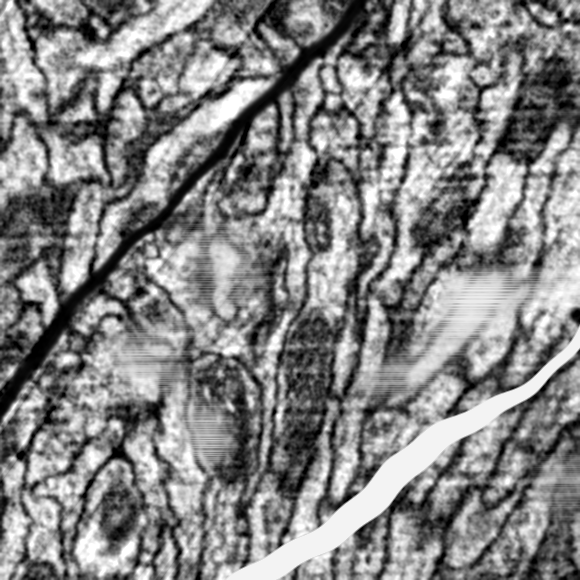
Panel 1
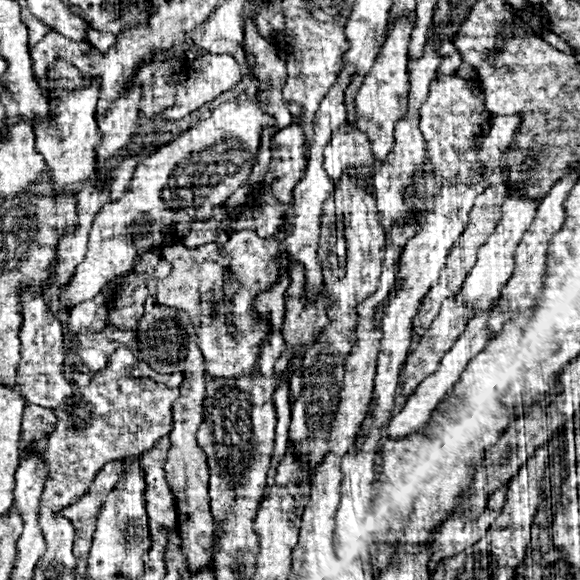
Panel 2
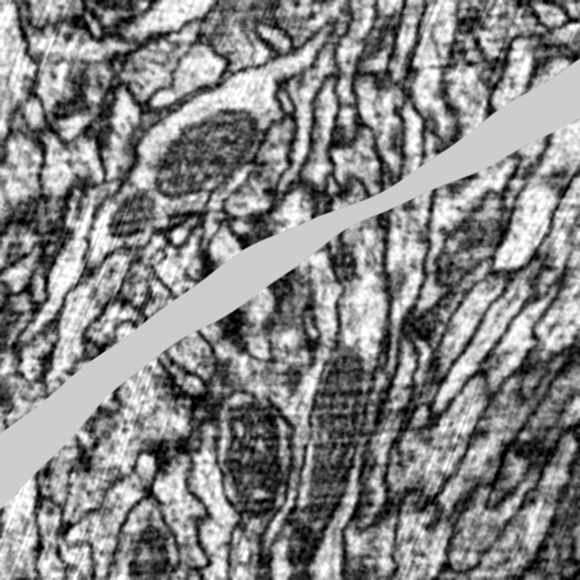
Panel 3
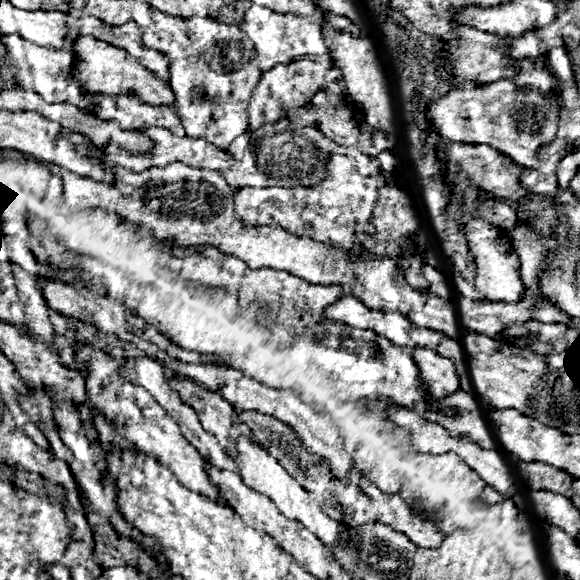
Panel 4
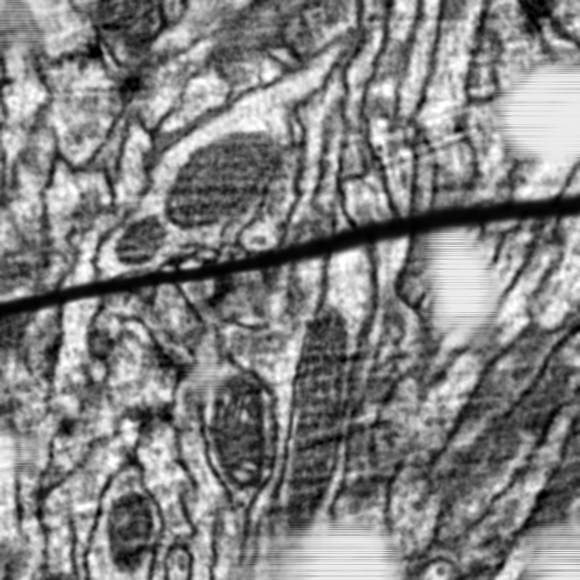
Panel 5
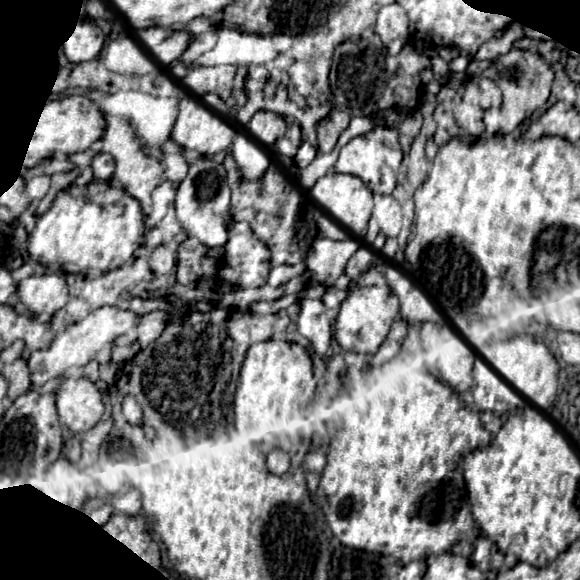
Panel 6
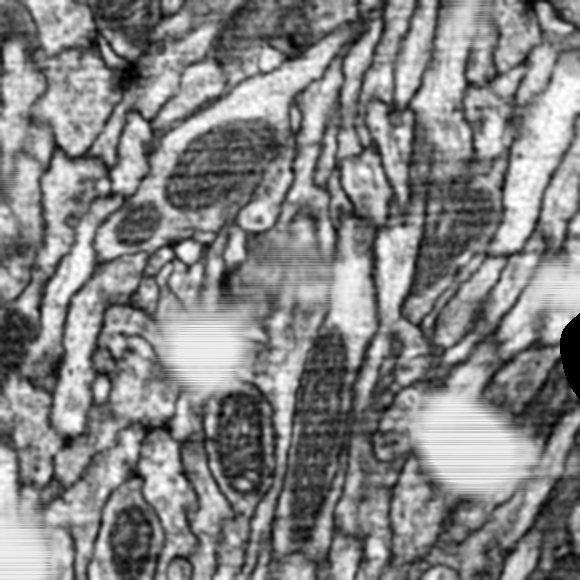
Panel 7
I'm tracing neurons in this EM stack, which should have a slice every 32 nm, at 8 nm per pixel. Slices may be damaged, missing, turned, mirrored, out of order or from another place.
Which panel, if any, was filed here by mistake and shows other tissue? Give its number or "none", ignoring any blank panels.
6

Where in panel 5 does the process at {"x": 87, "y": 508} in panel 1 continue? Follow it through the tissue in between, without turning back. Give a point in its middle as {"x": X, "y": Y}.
{"x": 121, "y": 559}

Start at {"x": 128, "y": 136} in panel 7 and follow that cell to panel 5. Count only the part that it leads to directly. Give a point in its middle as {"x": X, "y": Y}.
{"x": 129, "y": 186}

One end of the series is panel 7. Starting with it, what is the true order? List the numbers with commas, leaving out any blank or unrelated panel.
7, 5, 3, 1, 2, 4

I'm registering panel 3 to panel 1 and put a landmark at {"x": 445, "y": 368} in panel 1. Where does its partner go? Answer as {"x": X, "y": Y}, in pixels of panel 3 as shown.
{"x": 464, "y": 391}

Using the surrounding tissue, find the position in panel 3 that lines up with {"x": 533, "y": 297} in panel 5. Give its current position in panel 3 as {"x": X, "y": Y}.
{"x": 540, "y": 320}

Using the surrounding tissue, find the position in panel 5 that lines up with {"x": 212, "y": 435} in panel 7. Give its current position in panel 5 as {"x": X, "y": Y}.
{"x": 210, "y": 424}

